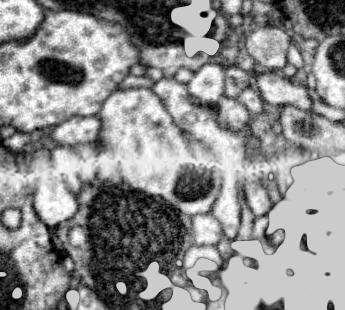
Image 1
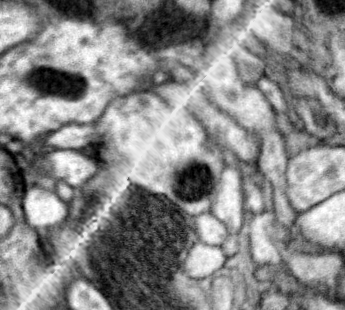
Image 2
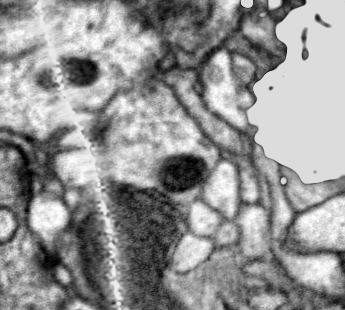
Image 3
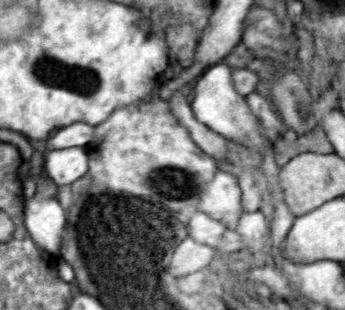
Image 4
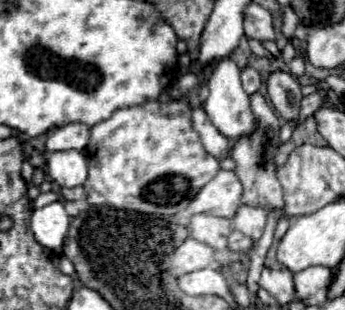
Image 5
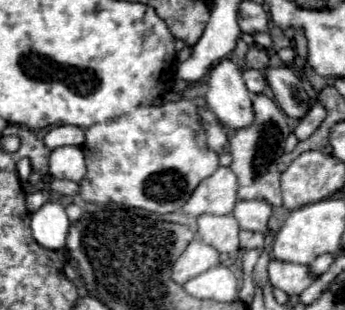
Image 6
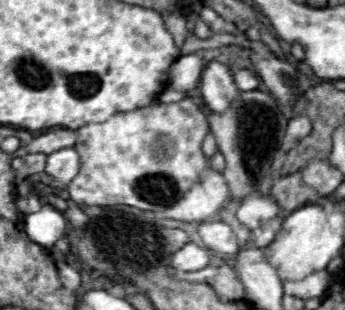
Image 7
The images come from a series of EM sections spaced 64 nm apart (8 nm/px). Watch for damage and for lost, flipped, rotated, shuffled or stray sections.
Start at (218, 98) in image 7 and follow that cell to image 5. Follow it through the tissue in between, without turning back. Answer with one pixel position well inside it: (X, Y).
(227, 108)

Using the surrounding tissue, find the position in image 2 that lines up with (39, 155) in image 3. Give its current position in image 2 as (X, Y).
(26, 155)

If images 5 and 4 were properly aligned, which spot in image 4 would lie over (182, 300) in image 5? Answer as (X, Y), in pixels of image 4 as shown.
(179, 301)

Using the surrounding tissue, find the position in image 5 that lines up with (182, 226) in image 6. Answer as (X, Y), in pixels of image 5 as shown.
(176, 225)

